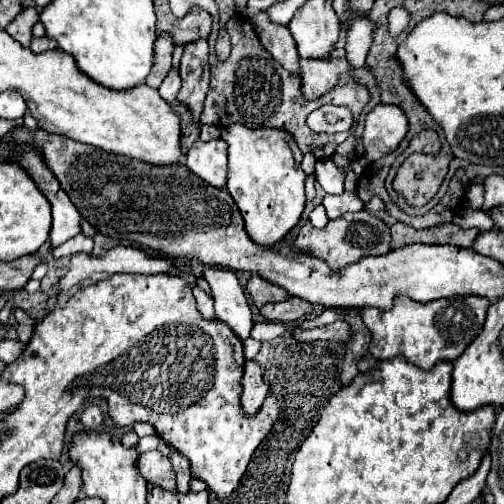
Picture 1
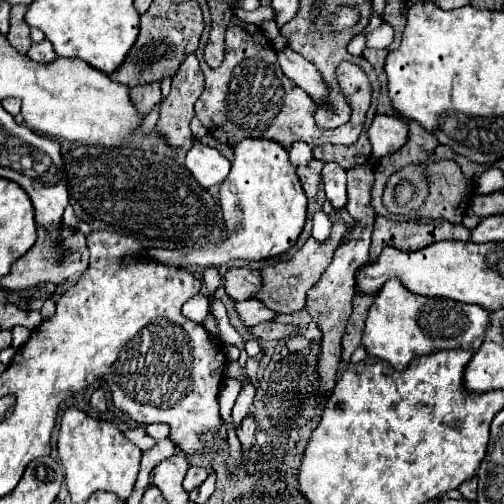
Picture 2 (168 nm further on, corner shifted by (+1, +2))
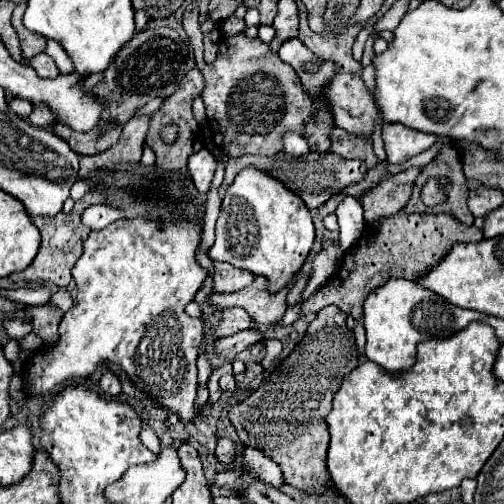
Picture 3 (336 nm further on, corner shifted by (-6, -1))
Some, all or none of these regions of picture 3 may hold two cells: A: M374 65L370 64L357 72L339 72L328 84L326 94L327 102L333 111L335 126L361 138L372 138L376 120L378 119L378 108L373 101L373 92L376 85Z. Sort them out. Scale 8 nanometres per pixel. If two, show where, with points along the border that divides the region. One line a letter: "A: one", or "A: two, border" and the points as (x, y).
A: two, border (361, 68), (361, 79), (364, 86), (372, 94)

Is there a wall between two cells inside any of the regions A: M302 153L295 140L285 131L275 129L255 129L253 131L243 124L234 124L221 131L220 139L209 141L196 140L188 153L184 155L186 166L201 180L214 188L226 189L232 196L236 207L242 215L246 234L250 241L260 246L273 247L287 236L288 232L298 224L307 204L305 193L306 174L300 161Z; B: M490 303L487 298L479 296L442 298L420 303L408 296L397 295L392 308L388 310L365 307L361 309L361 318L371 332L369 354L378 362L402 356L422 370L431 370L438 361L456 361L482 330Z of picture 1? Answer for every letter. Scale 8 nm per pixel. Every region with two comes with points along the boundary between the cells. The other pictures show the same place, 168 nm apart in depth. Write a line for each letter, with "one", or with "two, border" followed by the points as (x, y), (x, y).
A: two, border (220, 139), (226, 144), (227, 152), (225, 188)
B: one

